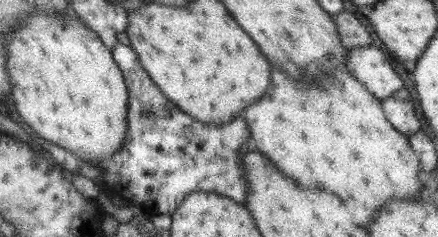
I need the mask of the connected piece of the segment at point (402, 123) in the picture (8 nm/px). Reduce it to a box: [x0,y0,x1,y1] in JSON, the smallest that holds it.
[380,89,421,137]

